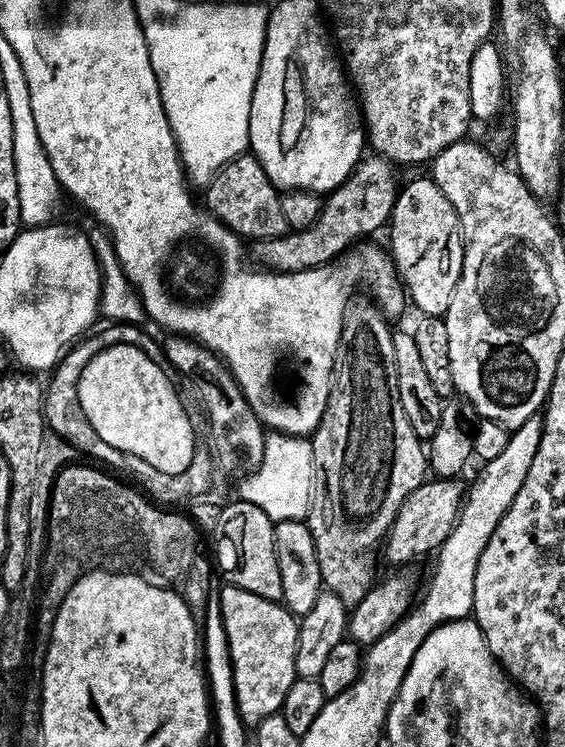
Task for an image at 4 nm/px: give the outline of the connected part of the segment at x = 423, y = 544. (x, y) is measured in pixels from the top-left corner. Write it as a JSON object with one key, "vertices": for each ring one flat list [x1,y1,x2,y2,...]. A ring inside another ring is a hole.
{"vertices":[[432,478,420,484,408,495,406,502,400,507,400,512,396,520,392,523,392,528,382,544,382,556,392,564,408,564,411,560,416,560,419,556,435,553,446,542,446,538,454,530,457,520,460,519,460,510,464,507,466,495,465,485,460,485,461,481,456,478]]}

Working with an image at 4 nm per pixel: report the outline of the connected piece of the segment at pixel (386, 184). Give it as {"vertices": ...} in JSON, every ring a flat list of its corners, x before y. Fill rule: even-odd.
{"vertices":[[368,155,333,192,327,193,324,209,322,214,318,214,314,226,289,230,282,236,270,236,266,240,251,241,251,259,256,259,261,269,273,272,305,272,311,268,322,268,331,265,336,255,337,259,357,242,371,237,368,235,378,231,383,224,385,227,392,219,392,207,396,201,397,169,391,160,382,155]]}

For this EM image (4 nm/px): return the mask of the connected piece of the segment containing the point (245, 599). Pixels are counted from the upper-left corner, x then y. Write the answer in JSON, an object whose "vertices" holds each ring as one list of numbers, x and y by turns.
{"vertices":[[224,586,219,589,228,635,228,655,232,662,232,685,236,691,236,709,245,725,255,726,264,718,277,715,286,698,286,690,296,679,294,654,298,642,298,620,283,603,258,598,250,590]]}

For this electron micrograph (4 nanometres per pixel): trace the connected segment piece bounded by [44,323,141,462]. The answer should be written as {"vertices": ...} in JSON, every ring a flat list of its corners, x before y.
{"vertices":[[117,323,115,325,116,332,96,332,85,335,83,338,75,341,61,356,56,363,56,367,51,369,50,375,46,380,44,388,44,423,51,431,57,432,62,438,66,438,66,442,70,442,75,446,77,453,84,452,93,461,100,462,104,455,113,451,110,442,102,442,102,438,98,438,98,434,94,430,94,426,90,426,90,422,86,418,86,414,82,410,82,406,78,400,78,382,82,378,82,370,86,370,86,366,90,366,90,362,102,350,106,350,115,344,131,344,139,341,141,329,134,324]]}

